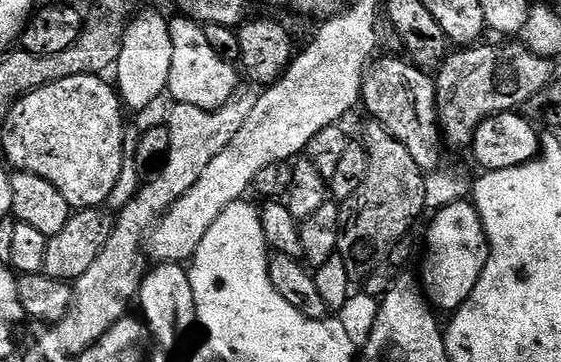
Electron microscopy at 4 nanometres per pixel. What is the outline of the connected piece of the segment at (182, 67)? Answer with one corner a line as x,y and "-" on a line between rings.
187,17
176,18
180,19
173,18
170,22
170,41
174,45
174,57
170,57
167,94
172,95
171,102
198,105
198,109
207,111
226,105
241,86
239,83
242,75
237,64
222,61
222,57
218,57
218,53
210,49
210,41
206,41
206,33
201,24

